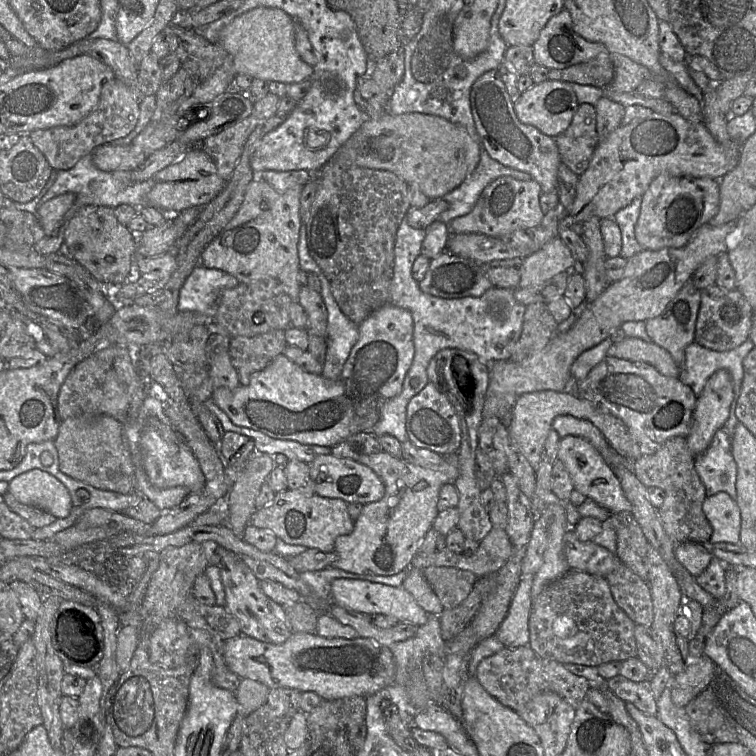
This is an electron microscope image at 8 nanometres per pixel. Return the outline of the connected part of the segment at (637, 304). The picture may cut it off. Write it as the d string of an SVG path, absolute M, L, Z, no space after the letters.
M735 221L720 226L705 223L682 247L644 249L635 254L627 259L624 276L611 283L596 300L589 303L575 324L567 332L557 334L545 349L520 363L509 360L491 363L490 379L482 411L483 418L500 419L511 415L517 398L523 394L543 390L567 391L573 383L571 366L580 354L609 338L625 322L646 322L661 315L705 259L709 256L718 256L722 252L729 252L726 239L734 226Z

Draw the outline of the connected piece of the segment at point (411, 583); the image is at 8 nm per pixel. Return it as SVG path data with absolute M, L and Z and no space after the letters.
M409 567L403 587L411 593L417 603L430 615L440 616L445 611L438 596L426 580L423 571Z

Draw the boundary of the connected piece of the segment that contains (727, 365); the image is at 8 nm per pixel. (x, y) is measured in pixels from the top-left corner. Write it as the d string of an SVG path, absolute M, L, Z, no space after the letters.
M747 339L740 346L728 351L713 351L696 342L689 344L685 349L684 367L681 368L679 380L689 386L699 397L703 392L710 376L719 369L729 371L733 382L733 400L730 406L729 417L721 429L733 439L735 427L738 423L736 417L736 404L740 397L744 377L743 360L755 345Z

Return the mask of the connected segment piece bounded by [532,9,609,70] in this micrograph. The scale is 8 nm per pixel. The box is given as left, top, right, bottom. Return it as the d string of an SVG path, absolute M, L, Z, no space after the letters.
M565 9L549 19L532 44L532 48L535 63L549 70L568 68L592 60L601 54L609 54L603 44L590 42L575 32L571 15Z

